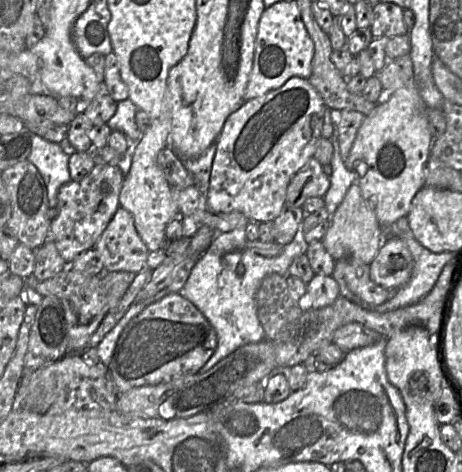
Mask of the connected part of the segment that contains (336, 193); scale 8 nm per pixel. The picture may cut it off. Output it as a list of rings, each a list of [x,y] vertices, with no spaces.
[[[329,109],[333,123],[333,134],[331,142],[333,144],[332,174],[330,175],[330,187],[324,196],[325,207],[331,216],[344,200],[350,186],[356,182],[355,174],[349,170],[342,160],[339,149],[339,129],[341,110]]]

